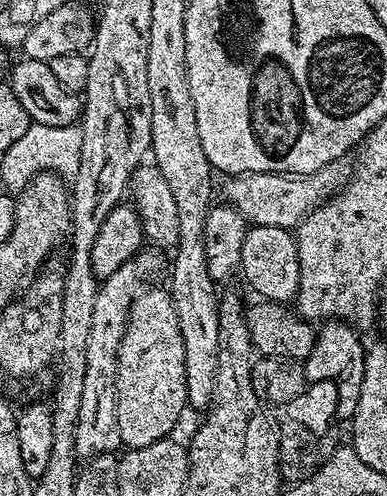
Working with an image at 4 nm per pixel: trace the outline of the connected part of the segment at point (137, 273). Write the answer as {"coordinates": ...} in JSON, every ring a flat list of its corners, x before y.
{"coordinates":[[143,248,131,261,124,263,120,271,108,275,108,279,99,284,96,307,92,310,92,332,88,334,88,351,84,359,84,387,81,388,80,394,80,417,76,419,74,432,74,453,79,459,89,459,101,453,117,454,123,448,120,427,116,424,116,363,120,351,120,339,126,330,126,320,132,303,153,282,150,280,162,269,161,255,163,256,157,248]]}

